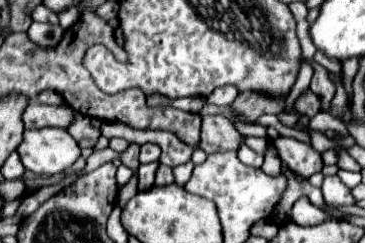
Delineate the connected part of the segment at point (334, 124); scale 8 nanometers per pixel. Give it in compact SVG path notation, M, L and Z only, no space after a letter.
M319 112L316 117L312 117L312 119L310 119L310 127L312 127L312 129L316 129L316 131L319 132L332 130L342 133L344 137L348 135L348 131L346 131L344 123L340 123L339 119L336 119L336 117L333 117L326 112Z

